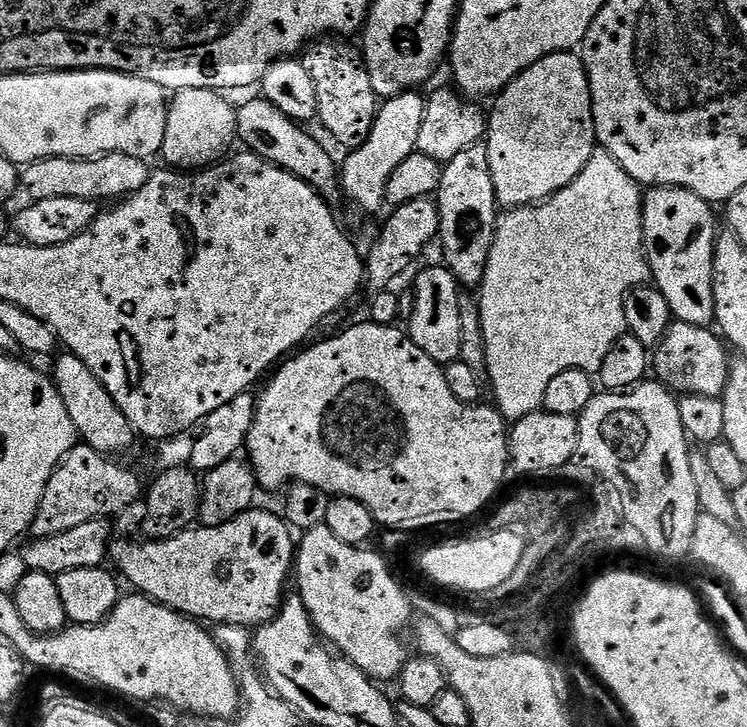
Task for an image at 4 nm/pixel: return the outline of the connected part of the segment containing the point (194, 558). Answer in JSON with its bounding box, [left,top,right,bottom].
[110,506,298,629]

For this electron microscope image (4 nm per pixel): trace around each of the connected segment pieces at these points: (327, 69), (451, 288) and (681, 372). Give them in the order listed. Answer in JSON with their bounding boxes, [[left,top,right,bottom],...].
[[302,38,378,150],[406,268,462,366],[650,320,730,394]]

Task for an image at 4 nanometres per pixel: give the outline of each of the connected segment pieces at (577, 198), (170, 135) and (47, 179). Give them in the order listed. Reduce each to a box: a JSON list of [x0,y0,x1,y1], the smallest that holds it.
[[478,147,649,422],[162,88,237,170],[22,152,153,202]]

